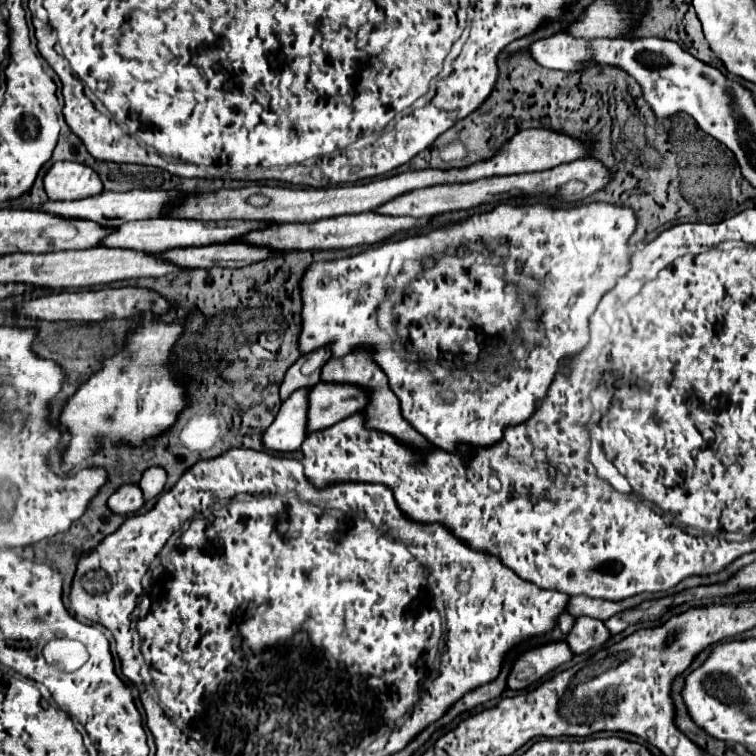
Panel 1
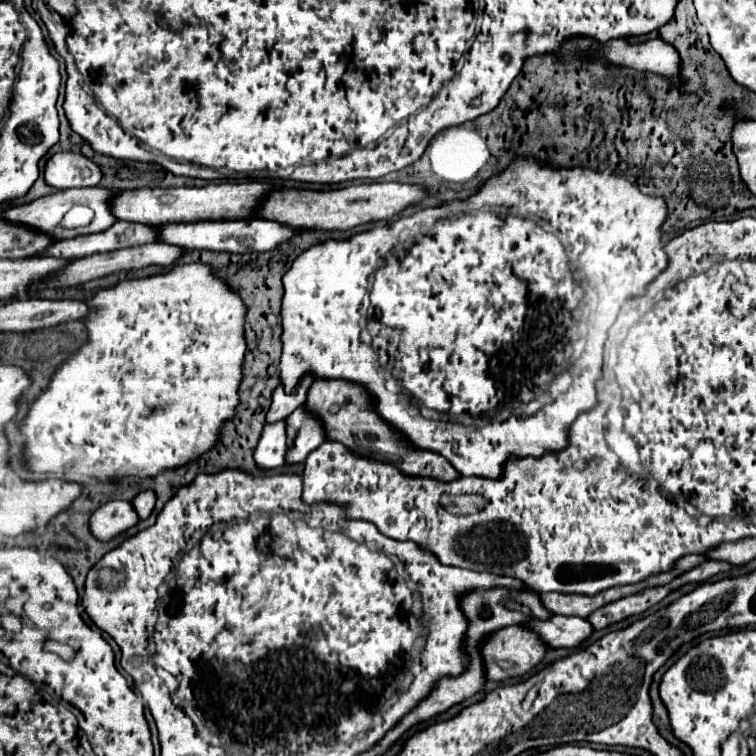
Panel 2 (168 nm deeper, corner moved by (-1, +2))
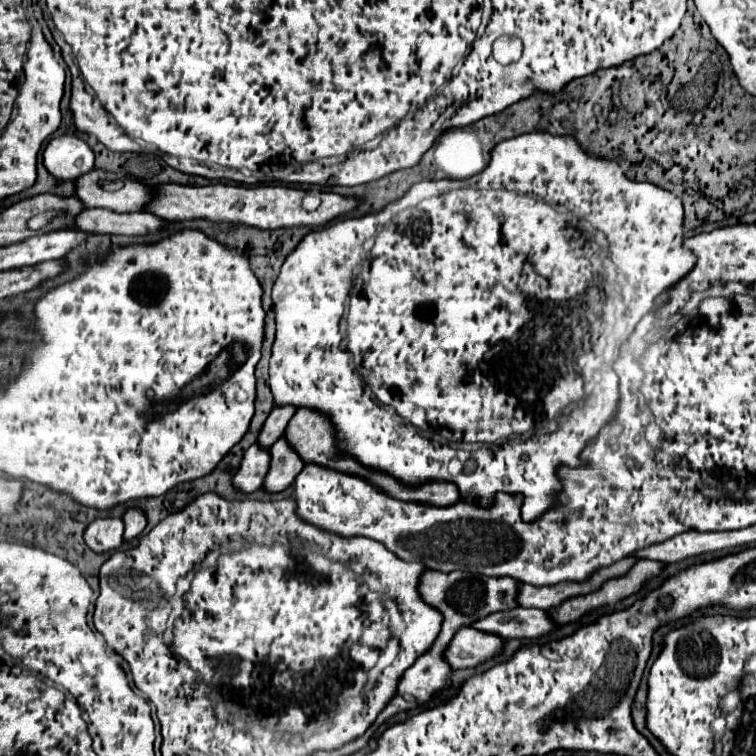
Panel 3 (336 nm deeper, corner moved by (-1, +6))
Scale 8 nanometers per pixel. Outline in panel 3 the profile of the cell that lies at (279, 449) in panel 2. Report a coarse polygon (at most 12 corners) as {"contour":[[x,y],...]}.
{"contour":[[257,443],[245,451],[233,475],[241,493],[257,491],[267,469],[269,453]]}

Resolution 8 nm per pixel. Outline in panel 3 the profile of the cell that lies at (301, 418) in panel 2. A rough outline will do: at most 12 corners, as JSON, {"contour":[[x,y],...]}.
{"contour":[[285,437],[269,449],[271,463],[261,489],[281,493],[303,465],[285,449]]}

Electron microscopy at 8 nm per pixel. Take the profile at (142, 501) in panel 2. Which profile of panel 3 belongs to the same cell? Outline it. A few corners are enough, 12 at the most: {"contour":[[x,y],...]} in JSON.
{"contour":[[127,509],[123,539],[131,541],[147,525],[141,509]]}

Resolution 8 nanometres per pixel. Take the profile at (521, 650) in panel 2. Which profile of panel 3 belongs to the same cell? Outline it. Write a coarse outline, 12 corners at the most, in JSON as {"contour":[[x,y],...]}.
{"contour":[[461,627],[445,649],[451,669],[475,667],[503,647],[501,637]]}

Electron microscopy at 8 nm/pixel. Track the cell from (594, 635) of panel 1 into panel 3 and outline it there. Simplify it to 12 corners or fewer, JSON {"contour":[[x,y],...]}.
{"contour":[[543,609],[491,613],[471,627],[501,639],[539,639],[557,625]]}

